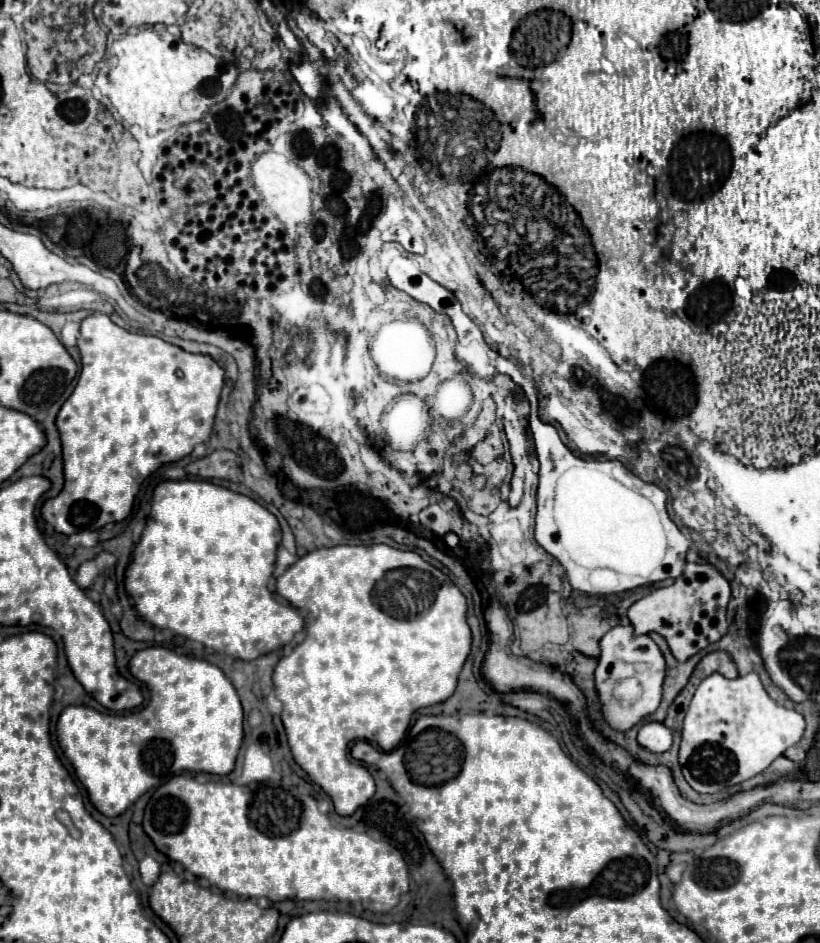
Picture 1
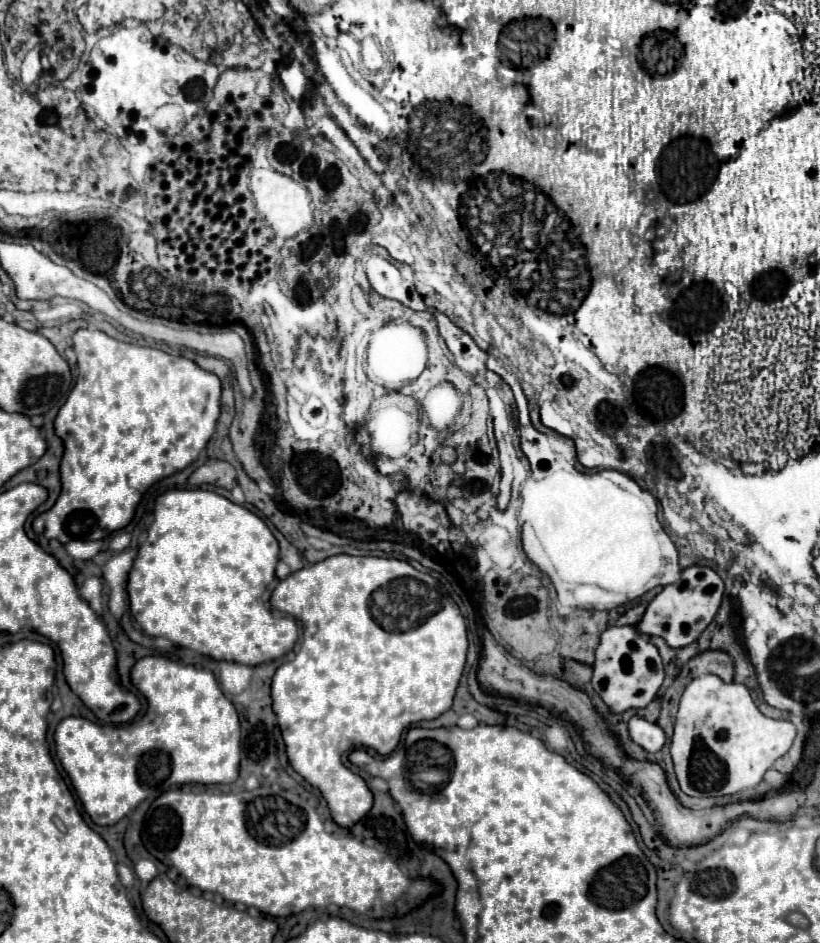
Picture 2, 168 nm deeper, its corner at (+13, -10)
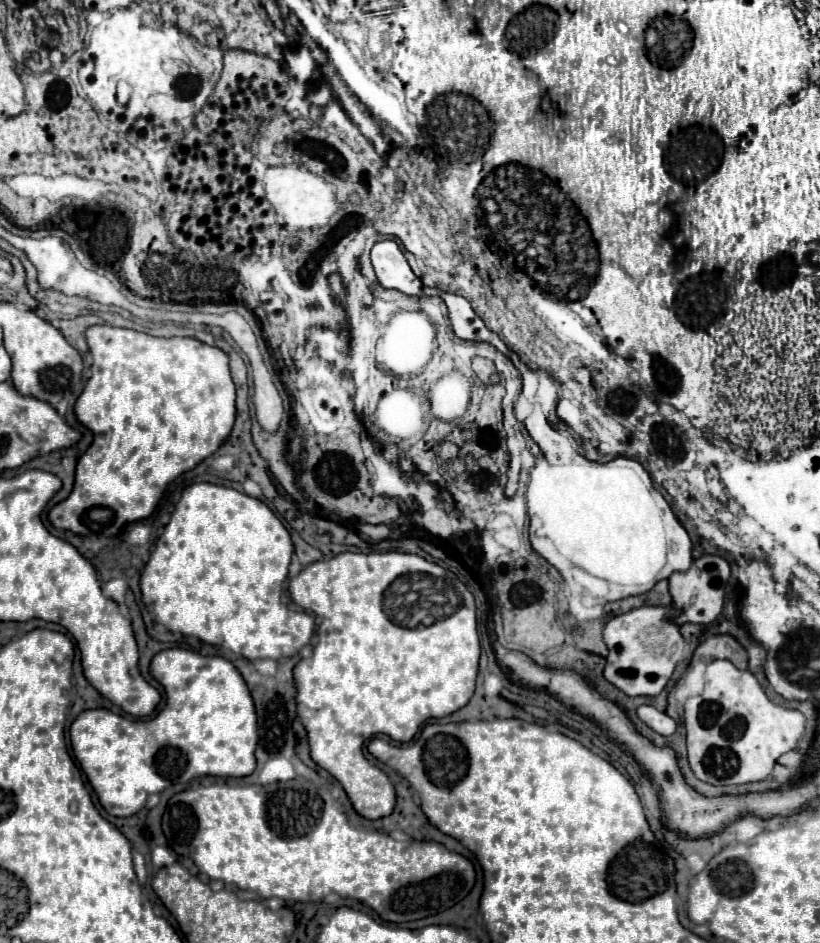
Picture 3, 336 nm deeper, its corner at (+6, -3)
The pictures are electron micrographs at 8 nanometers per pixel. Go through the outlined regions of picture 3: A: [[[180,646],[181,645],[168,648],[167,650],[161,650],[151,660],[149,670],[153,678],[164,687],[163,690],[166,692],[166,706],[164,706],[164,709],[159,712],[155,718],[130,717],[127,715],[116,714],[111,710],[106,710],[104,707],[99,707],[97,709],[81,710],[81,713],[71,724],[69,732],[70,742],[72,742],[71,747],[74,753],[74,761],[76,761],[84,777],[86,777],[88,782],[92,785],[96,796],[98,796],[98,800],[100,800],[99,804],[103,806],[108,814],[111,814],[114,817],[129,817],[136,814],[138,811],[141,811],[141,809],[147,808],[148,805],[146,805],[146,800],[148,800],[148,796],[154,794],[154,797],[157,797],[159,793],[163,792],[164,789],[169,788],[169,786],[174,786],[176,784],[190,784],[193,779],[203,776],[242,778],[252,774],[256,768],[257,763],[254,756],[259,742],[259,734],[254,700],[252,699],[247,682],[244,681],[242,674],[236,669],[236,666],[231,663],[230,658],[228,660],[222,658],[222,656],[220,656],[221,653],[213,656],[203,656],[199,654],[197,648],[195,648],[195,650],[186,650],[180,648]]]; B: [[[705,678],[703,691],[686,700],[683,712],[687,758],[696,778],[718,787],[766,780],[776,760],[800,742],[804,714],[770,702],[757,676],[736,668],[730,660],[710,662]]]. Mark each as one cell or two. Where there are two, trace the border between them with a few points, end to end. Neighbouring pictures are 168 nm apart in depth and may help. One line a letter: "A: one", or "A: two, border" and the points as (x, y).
A: one
B: one

